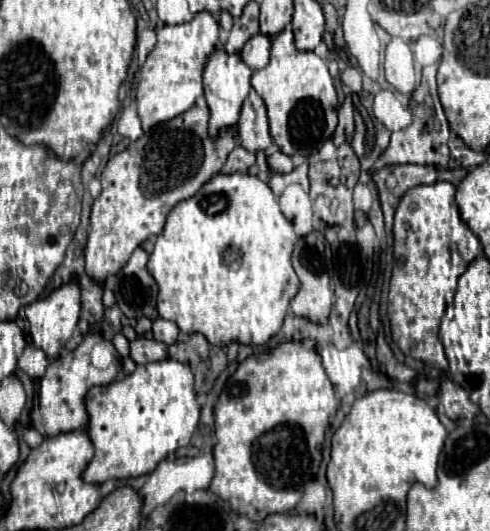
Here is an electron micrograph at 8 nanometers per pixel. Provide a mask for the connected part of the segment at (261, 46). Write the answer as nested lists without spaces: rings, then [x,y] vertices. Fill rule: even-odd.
[[[256,33],[244,47],[242,47],[242,59],[252,69],[262,69],[270,61],[270,49],[272,49],[272,37],[264,33]]]

